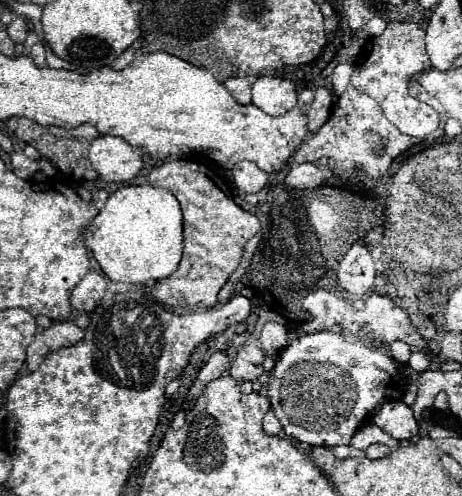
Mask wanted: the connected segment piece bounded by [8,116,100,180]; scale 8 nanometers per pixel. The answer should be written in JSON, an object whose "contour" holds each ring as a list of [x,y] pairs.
{"contour":[[[18,116],[10,118],[8,126],[12,128],[12,132],[20,140],[28,142],[30,146],[34,146],[42,154],[42,158],[52,160],[60,170],[64,170],[68,174],[74,174],[76,178],[88,178],[88,180],[98,176],[96,168],[92,166],[92,162],[88,162],[88,146],[100,136],[94,126],[82,124],[82,126],[64,130],[64,126],[42,126],[42,124],[36,124],[34,120],[30,120],[30,118],[18,118]]]}

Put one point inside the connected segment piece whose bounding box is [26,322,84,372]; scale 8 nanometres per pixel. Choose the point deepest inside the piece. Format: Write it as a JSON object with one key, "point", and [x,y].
{"point":[60,335]}

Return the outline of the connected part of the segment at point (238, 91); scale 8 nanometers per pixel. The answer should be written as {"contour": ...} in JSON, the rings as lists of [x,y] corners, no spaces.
{"contour":[[[228,78],[226,80],[226,90],[232,94],[232,98],[238,104],[250,104],[252,102],[252,82],[248,78]]]}

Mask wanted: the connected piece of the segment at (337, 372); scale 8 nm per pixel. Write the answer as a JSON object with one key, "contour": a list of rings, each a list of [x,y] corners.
{"contour":[[[322,330],[314,334],[298,334],[282,350],[268,382],[268,396],[272,400],[272,410],[284,424],[286,434],[296,442],[308,446],[338,446],[348,444],[352,434],[364,424],[366,418],[372,416],[372,410],[384,404],[384,388],[397,389],[401,383],[398,366],[387,350],[362,340],[346,340],[334,330]]]}

